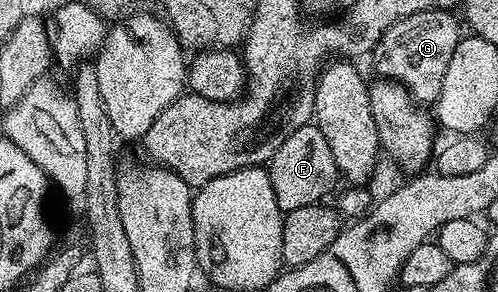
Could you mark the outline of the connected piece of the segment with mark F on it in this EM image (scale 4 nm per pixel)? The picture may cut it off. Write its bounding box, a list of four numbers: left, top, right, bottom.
[267,123,339,213]

